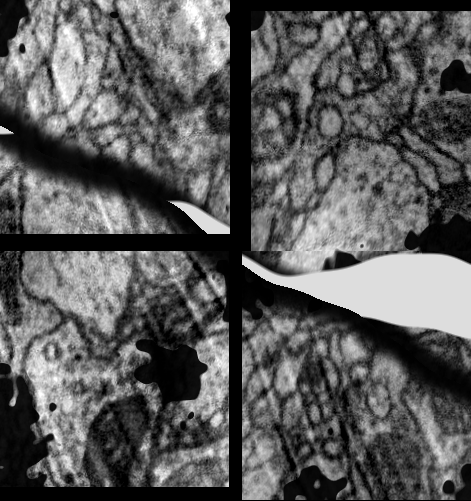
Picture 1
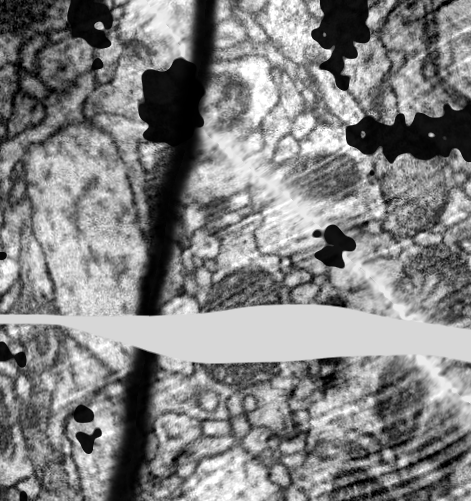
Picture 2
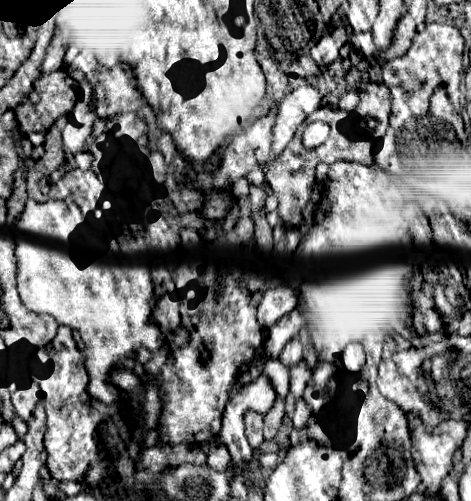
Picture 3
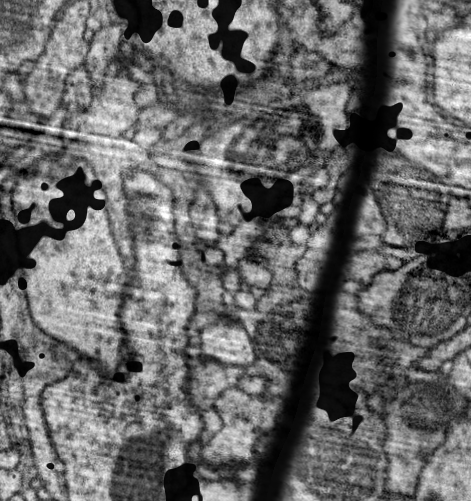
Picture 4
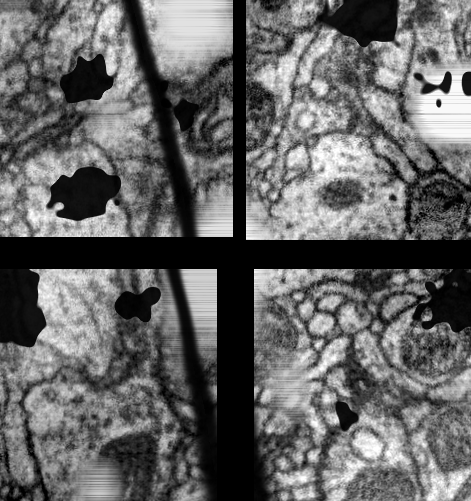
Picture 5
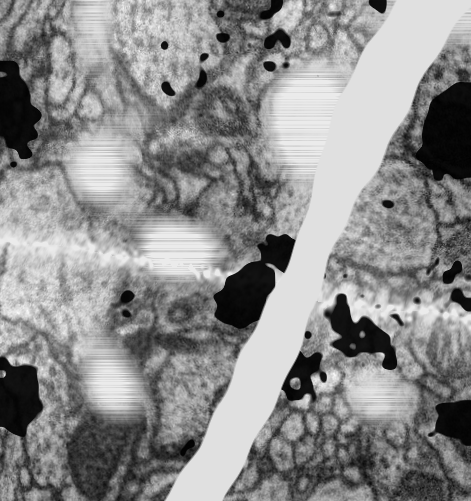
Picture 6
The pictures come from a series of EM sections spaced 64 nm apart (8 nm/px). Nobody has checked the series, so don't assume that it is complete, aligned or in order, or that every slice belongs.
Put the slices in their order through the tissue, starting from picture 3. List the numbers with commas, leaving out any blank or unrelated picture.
3, 6, 1, 5, 4, 2

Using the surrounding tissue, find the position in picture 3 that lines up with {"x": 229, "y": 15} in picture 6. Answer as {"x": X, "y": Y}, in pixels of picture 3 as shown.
{"x": 270, "y": 54}

